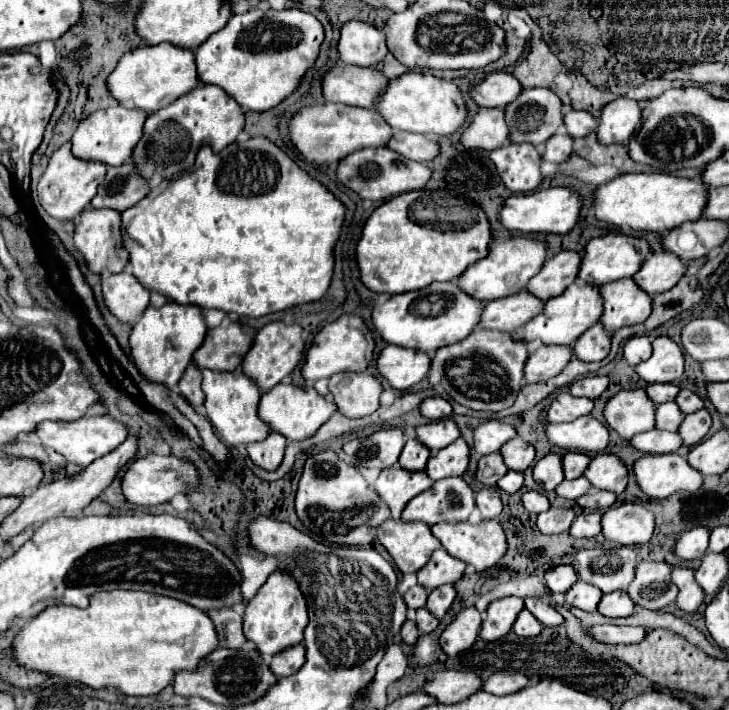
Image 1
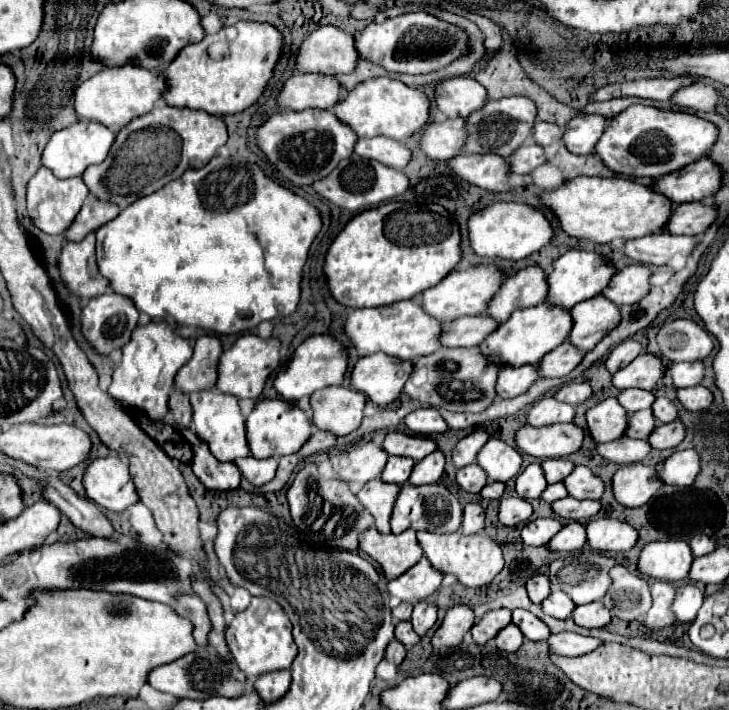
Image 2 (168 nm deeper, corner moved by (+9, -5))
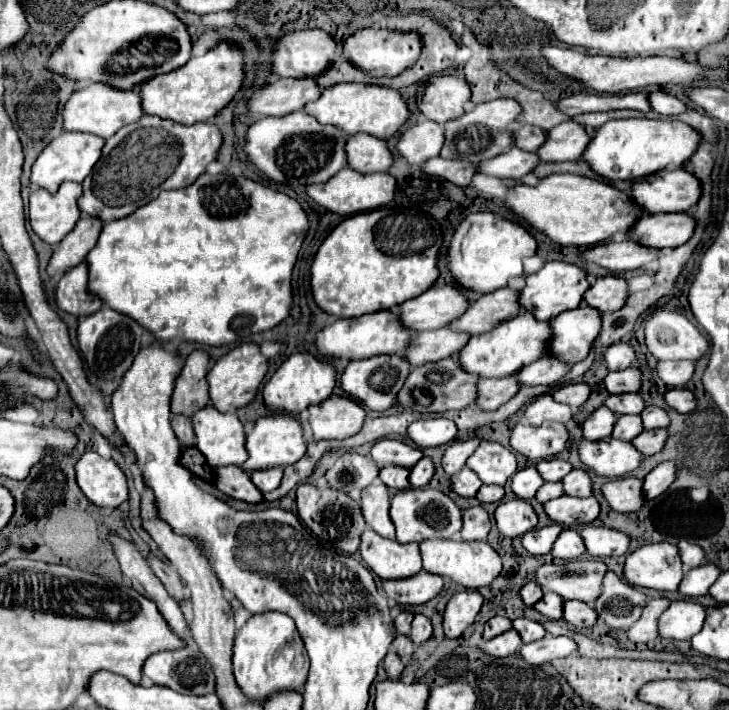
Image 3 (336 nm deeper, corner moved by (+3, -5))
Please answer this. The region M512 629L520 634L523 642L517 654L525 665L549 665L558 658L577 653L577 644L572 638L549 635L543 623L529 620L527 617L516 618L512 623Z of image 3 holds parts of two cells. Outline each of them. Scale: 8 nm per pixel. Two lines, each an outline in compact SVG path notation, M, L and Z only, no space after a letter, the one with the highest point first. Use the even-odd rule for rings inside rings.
M527 617L516 618L512 623L512 629L516 630L517 634L520 634L523 644L541 640L548 634L543 623L529 620Z
M545 635L545 638L523 644L518 650L519 658L525 665L549 665L558 658L566 658L577 653L577 644L567 636Z

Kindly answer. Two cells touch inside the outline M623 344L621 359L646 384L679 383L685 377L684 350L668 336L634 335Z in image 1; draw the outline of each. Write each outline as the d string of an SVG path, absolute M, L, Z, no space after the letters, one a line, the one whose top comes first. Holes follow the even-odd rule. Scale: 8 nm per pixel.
M648 334L634 335L629 340L623 343L621 359L624 359L626 364L632 369L638 363L647 361L652 354L652 340Z
M657 335L652 340L652 354L647 361L638 363L634 372L646 384L679 383L684 374L684 350L673 339Z

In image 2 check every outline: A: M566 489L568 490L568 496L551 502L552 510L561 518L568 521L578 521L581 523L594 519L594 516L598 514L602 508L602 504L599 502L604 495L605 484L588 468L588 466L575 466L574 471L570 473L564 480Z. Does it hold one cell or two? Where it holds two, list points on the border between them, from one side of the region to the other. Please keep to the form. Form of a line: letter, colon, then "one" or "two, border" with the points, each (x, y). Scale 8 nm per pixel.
A: two, border (568, 495), (578, 499), (599, 500)

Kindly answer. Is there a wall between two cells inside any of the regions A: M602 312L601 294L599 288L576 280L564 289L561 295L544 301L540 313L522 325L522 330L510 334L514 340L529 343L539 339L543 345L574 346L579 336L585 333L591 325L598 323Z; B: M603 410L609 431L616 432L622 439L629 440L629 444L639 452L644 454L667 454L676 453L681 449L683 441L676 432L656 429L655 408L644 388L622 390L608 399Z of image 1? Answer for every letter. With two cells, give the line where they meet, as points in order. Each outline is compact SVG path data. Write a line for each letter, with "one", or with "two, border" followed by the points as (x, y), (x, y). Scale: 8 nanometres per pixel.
A: one
B: two, border (655, 428), (637, 433), (630, 440)

